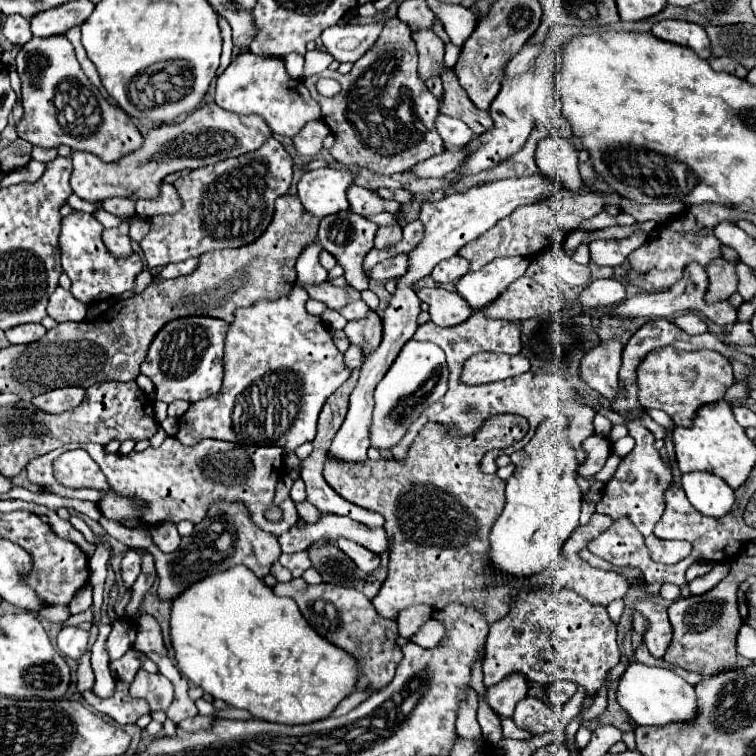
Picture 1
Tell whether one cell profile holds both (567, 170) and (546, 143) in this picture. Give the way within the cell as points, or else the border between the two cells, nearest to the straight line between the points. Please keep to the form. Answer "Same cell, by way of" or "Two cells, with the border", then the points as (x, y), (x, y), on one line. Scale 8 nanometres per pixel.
Same cell, by way of (554, 162)

